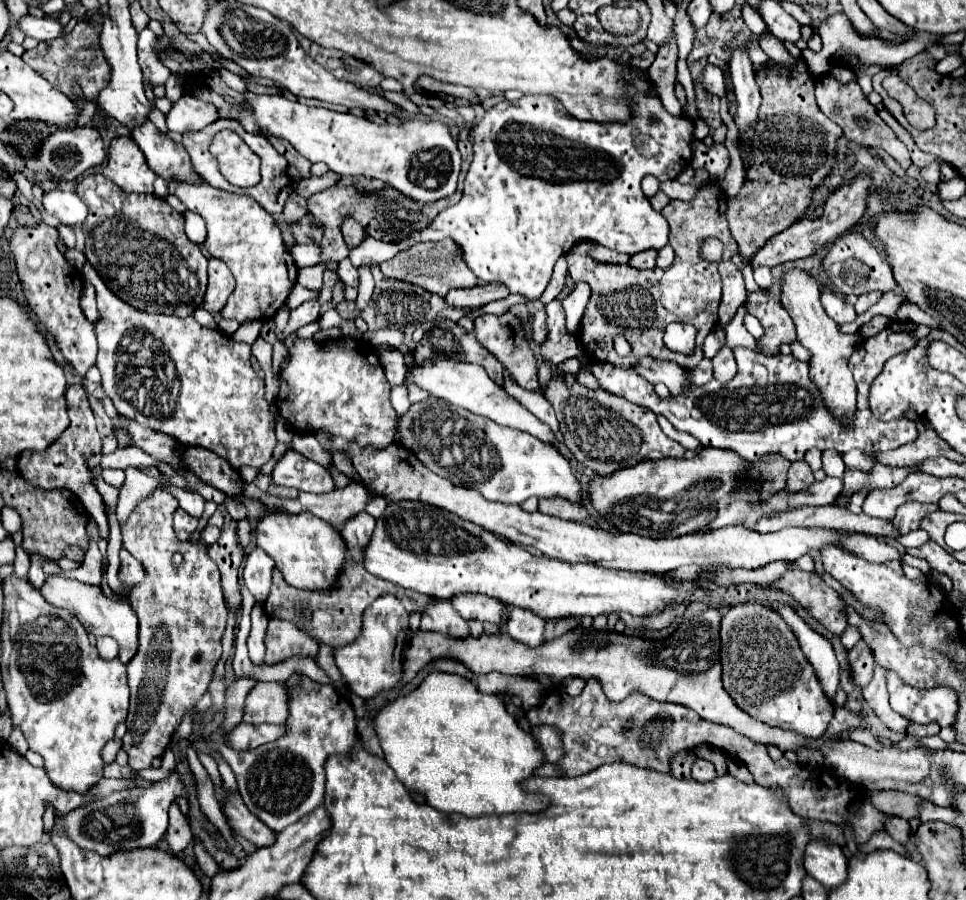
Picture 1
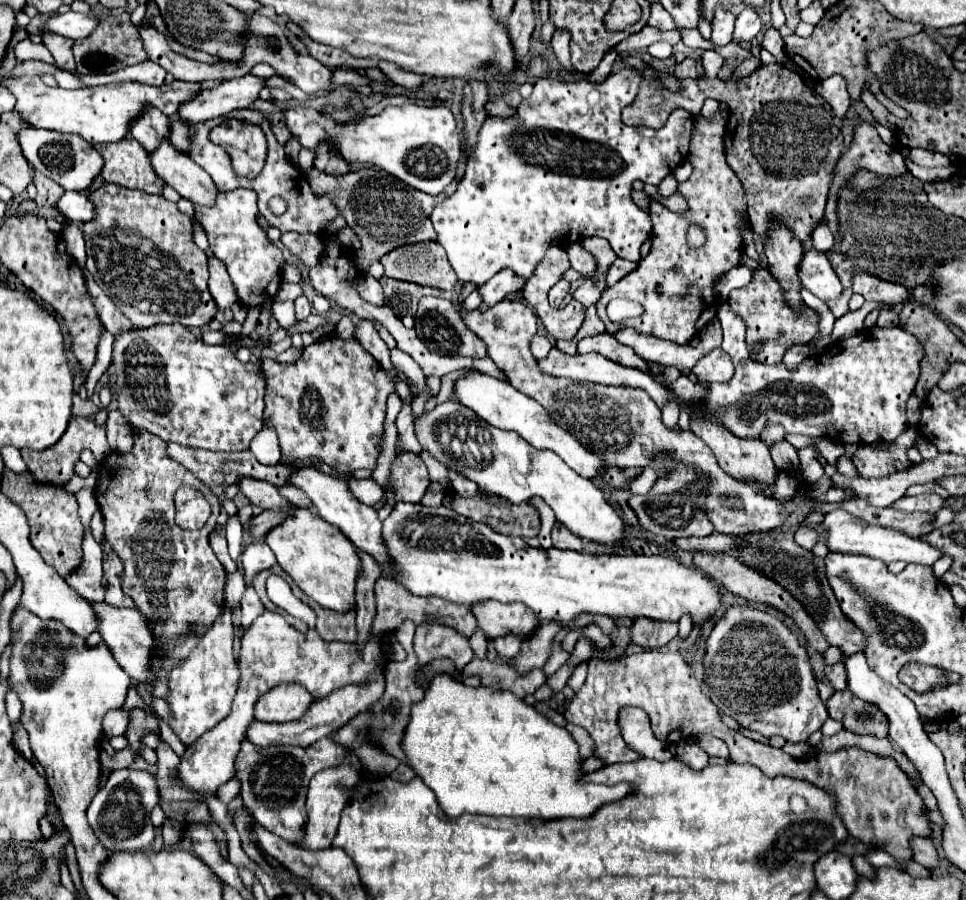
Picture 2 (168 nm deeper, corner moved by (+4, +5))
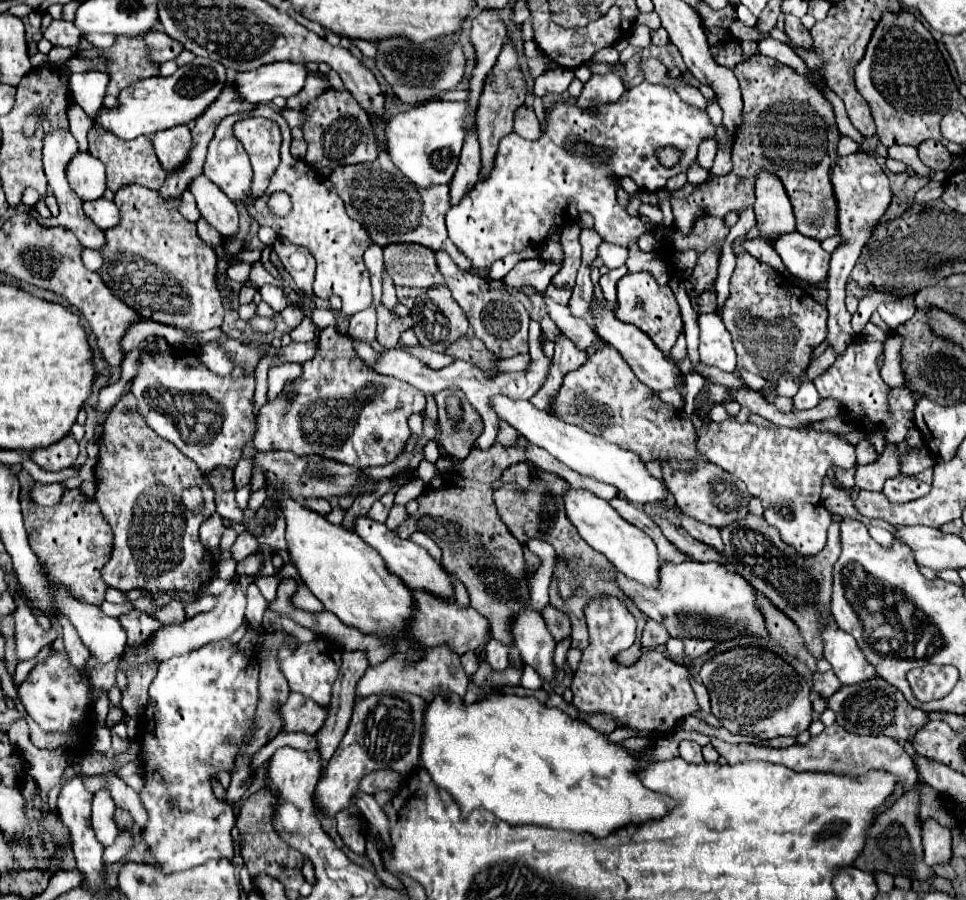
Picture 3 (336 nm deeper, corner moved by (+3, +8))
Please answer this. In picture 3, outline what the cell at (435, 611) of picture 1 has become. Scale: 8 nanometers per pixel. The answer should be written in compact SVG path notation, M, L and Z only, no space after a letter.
M426 647L426 655L414 665L406 667L404 655L396 653L388 657L384 663L376 667L368 667L364 677L358 681L356 695L366 697L372 693L384 693L384 691L404 691L404 693L414 693L422 697L426 703L432 703L436 697L448 699L452 693L464 699L466 687L468 687L468 677L460 665L460 655L454 655L454 651L448 651L446 647Z

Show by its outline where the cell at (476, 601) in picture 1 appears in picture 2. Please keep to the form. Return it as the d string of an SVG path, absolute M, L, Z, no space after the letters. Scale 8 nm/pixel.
M477 602L471 606L471 612L477 618L477 626L489 636L505 636L509 632L529 636L539 620L533 618L533 612L521 604L501 604L501 602Z

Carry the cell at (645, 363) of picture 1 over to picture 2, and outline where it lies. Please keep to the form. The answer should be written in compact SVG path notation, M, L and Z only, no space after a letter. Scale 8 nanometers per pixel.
M605 332L597 334L597 336L591 336L591 338L579 340L577 352L579 354L599 352L599 354L603 354L605 358L609 358L613 362L619 362L623 366L633 366L633 368L649 372L649 362L645 358L641 358L639 354L635 354L635 350L631 346L625 346L625 344L617 342L613 336L609 336Z

